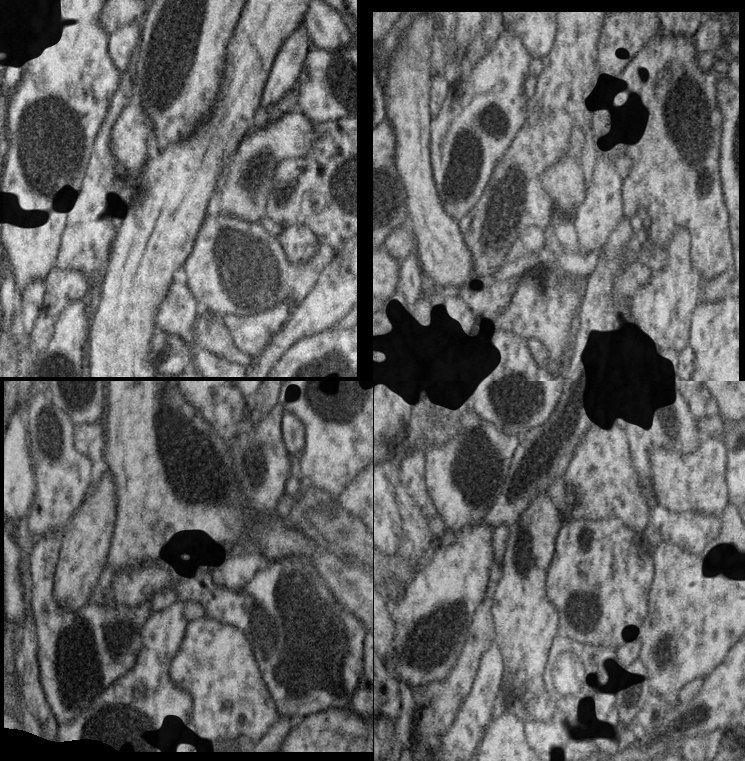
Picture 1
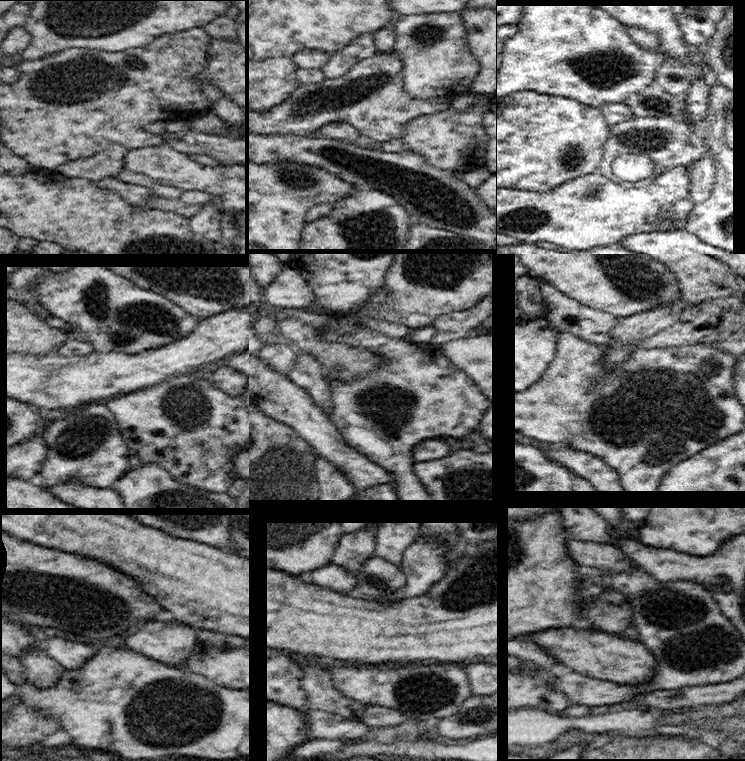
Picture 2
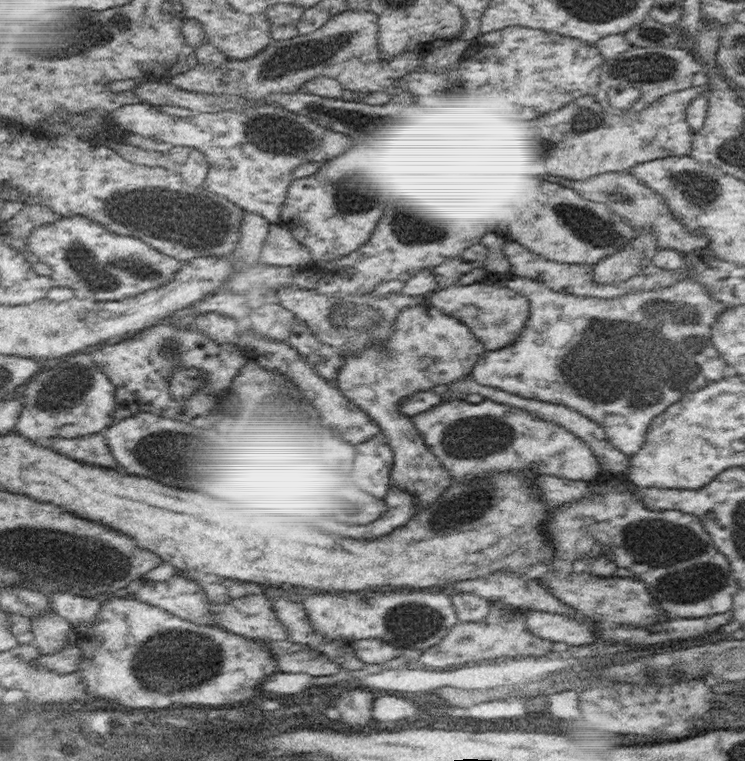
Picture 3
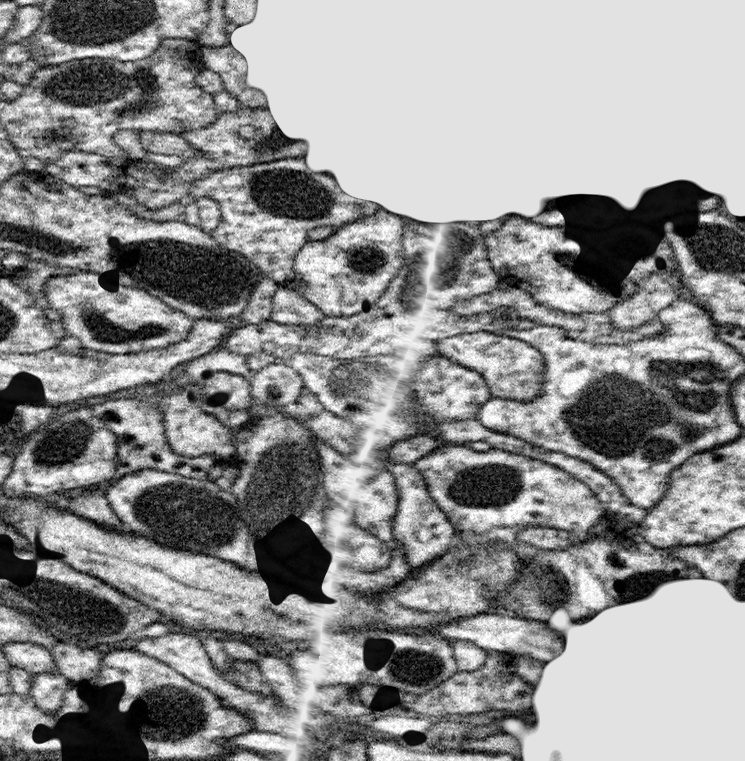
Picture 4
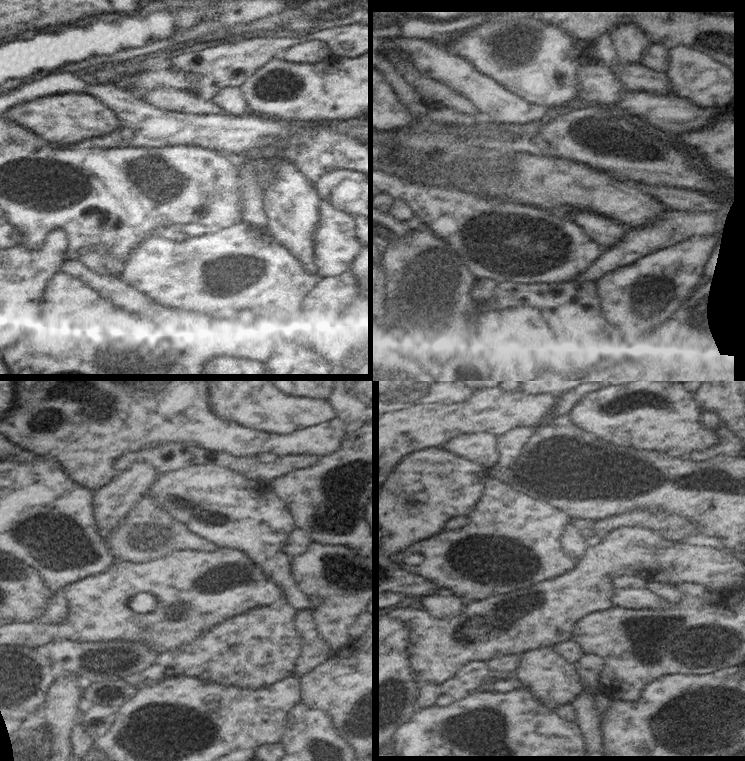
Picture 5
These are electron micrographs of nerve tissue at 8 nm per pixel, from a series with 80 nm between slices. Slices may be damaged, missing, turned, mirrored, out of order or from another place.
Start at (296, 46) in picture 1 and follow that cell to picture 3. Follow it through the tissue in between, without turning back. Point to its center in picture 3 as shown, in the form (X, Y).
(93, 450)

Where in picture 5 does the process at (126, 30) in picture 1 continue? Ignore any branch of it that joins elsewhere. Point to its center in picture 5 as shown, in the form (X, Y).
(597, 82)

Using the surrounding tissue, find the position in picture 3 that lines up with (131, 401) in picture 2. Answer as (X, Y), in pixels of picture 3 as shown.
(117, 346)

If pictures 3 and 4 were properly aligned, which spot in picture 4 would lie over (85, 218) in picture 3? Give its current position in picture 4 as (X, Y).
(96, 269)

